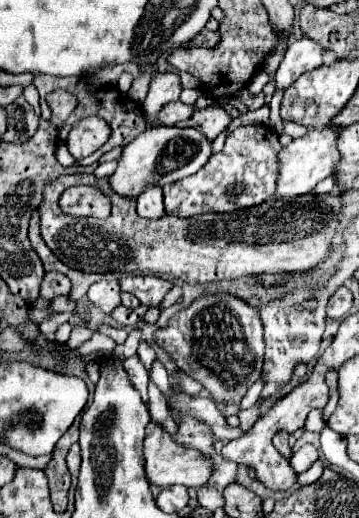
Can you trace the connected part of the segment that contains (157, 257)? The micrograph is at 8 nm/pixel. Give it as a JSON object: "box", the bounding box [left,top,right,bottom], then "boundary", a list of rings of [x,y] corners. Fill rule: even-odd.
{"box":[39,174,341,284],"boundary":[[[67,174],[57,180],[53,180],[43,190],[43,200],[39,204],[41,214],[41,238],[51,248],[51,252],[69,268],[81,270],[81,272],[161,272],[169,274],[175,280],[185,280],[189,284],[205,284],[211,280],[223,280],[223,278],[241,278],[249,274],[285,274],[295,270],[309,270],[315,264],[319,264],[325,258],[325,250],[329,250],[329,236],[335,234],[335,228],[339,224],[337,216],[341,206],[341,198],[327,194],[327,202],[321,202],[321,198],[307,194],[305,198],[291,198],[291,202],[275,202],[267,200],[259,206],[227,212],[227,214],[201,214],[195,218],[175,218],[165,216],[161,220],[148,220],[139,218],[136,211],[136,201],[119,198],[117,194],[111,194],[107,190],[107,178],[95,178],[93,174]],[[69,186],[97,186],[105,192],[105,196],[111,198],[113,210],[111,216],[105,220],[97,218],[77,218],[67,216],[59,208],[59,196]]]}

